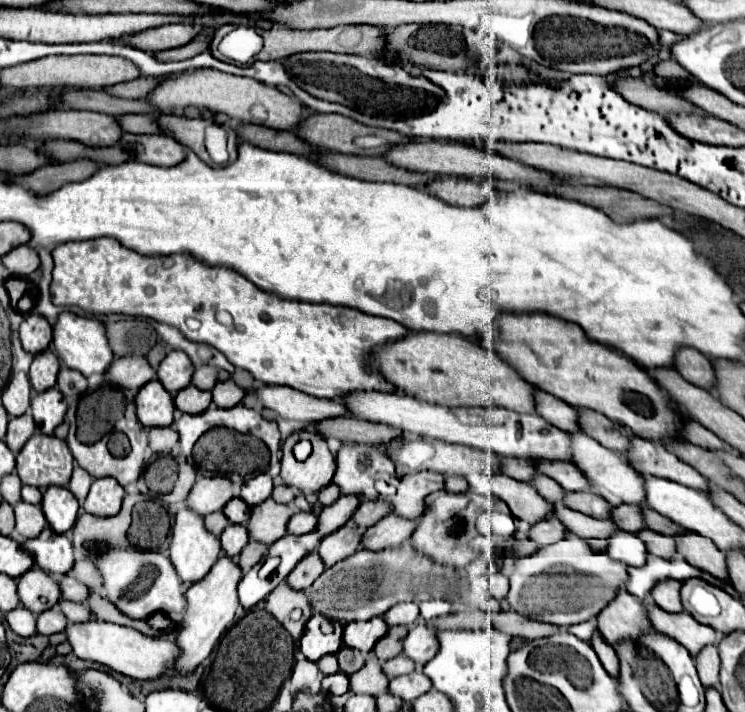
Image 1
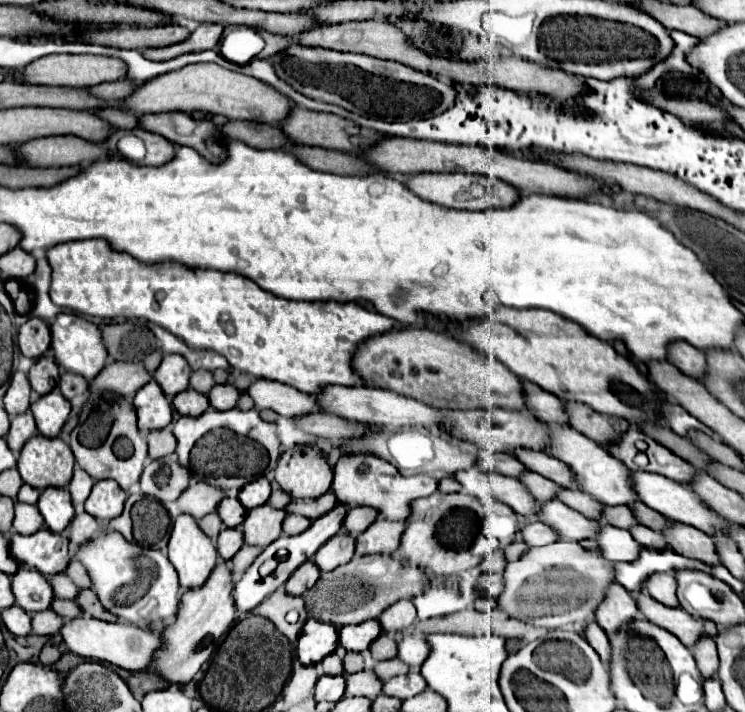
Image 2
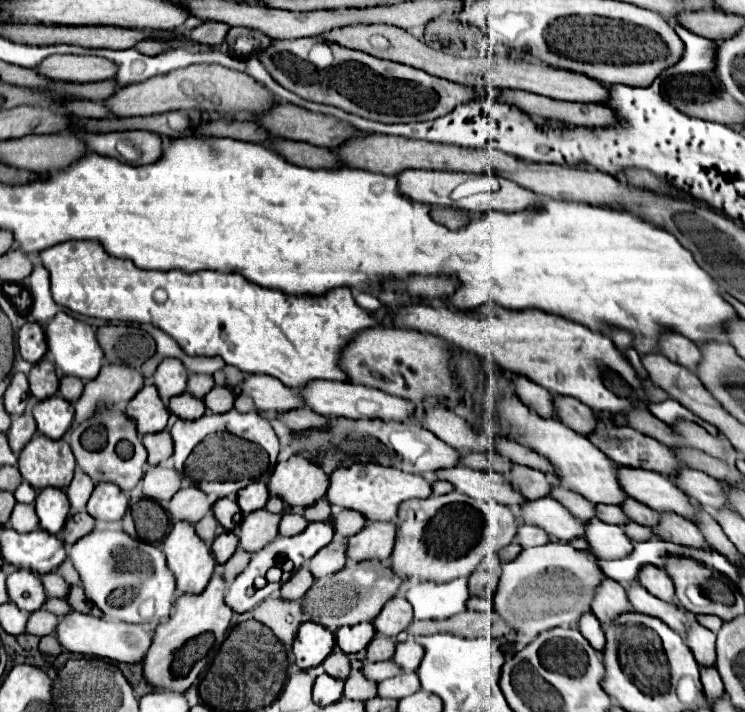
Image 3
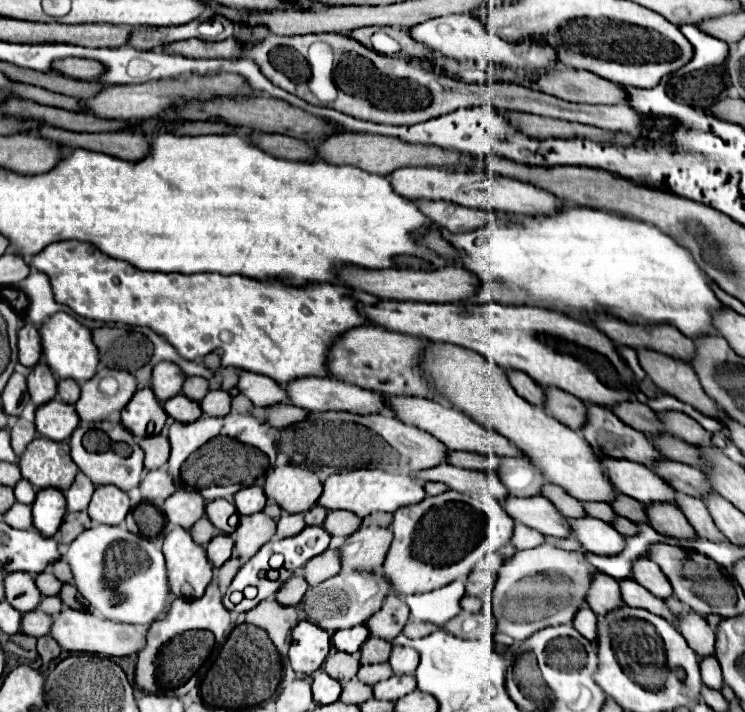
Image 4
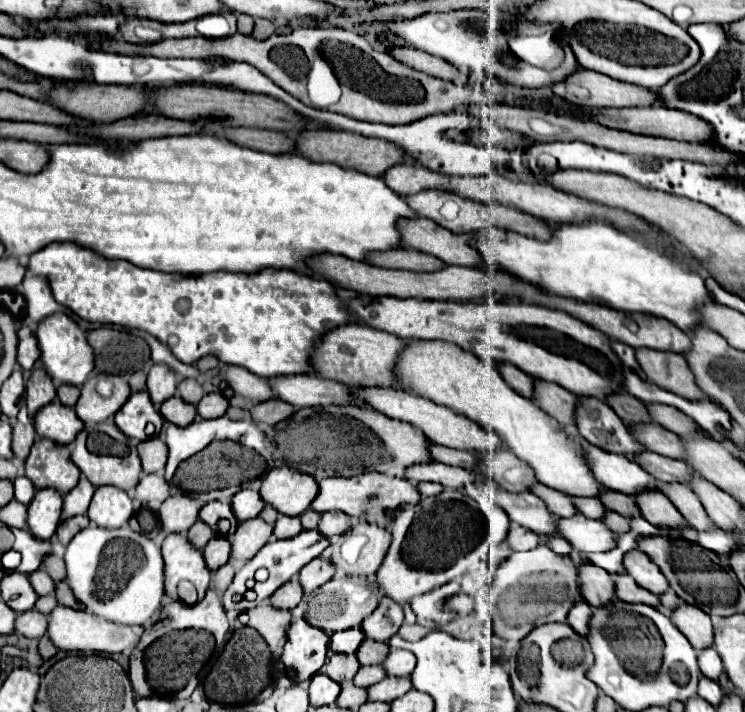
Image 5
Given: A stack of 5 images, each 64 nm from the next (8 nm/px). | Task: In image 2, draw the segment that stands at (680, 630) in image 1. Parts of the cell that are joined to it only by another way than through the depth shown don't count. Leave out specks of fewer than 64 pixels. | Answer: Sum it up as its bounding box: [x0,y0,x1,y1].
[636,592,718,646]

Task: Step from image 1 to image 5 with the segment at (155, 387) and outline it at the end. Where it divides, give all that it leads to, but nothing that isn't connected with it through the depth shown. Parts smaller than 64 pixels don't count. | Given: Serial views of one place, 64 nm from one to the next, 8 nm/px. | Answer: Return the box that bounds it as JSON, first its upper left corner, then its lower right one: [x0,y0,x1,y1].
[114,392,162,440]

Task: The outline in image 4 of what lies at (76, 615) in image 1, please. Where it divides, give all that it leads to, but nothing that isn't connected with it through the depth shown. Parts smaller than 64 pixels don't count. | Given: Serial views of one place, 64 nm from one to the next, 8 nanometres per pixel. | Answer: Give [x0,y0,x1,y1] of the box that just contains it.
[38,596,62,616]

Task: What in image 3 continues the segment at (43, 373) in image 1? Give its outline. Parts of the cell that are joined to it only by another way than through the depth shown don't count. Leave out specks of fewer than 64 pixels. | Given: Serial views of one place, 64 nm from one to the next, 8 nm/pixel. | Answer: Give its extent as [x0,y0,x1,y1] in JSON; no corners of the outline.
[28,360,58,400]

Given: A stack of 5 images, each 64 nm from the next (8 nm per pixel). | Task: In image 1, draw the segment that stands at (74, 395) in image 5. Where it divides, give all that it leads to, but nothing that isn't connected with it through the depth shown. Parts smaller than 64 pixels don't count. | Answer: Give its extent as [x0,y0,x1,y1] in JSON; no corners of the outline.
[56,368,88,398]

